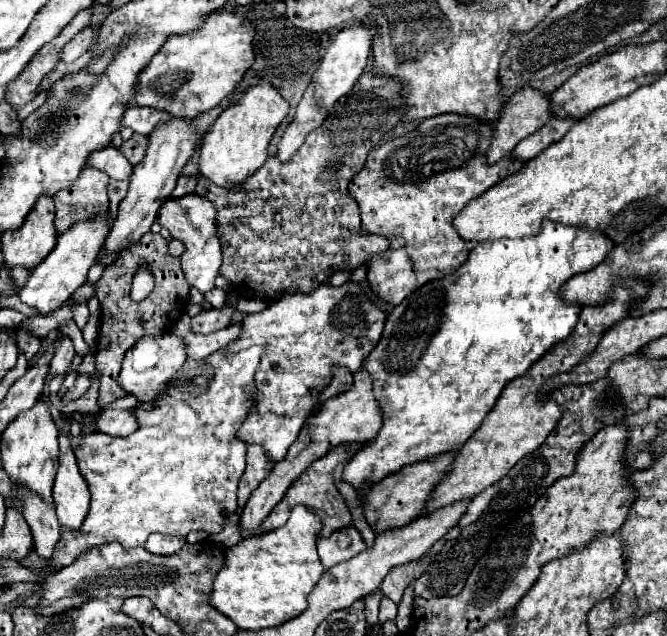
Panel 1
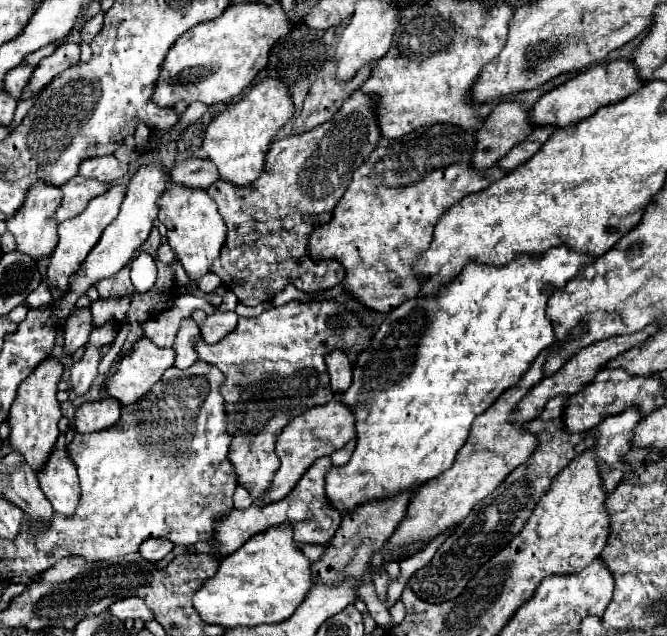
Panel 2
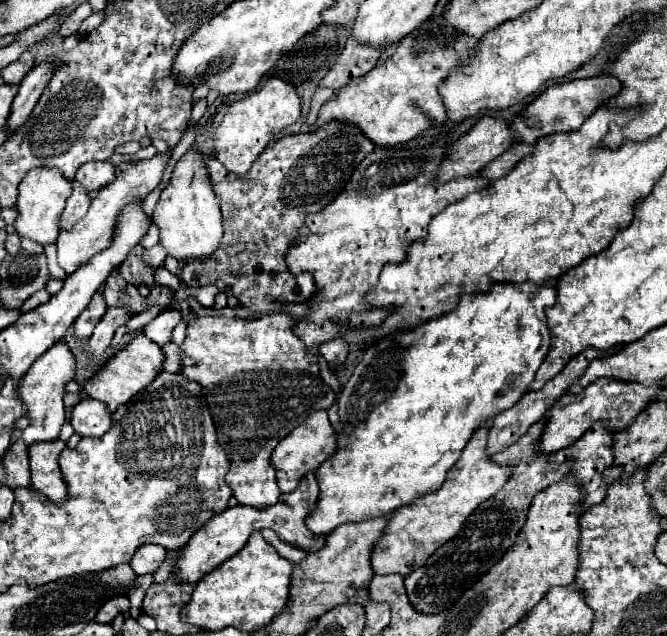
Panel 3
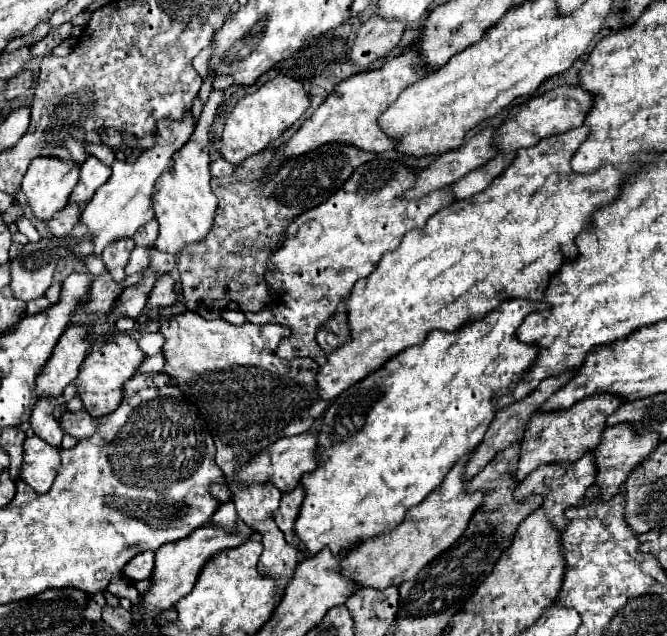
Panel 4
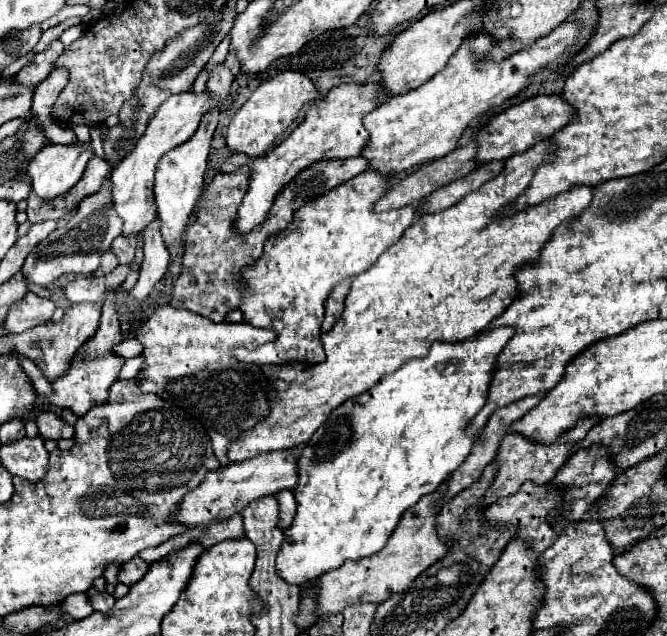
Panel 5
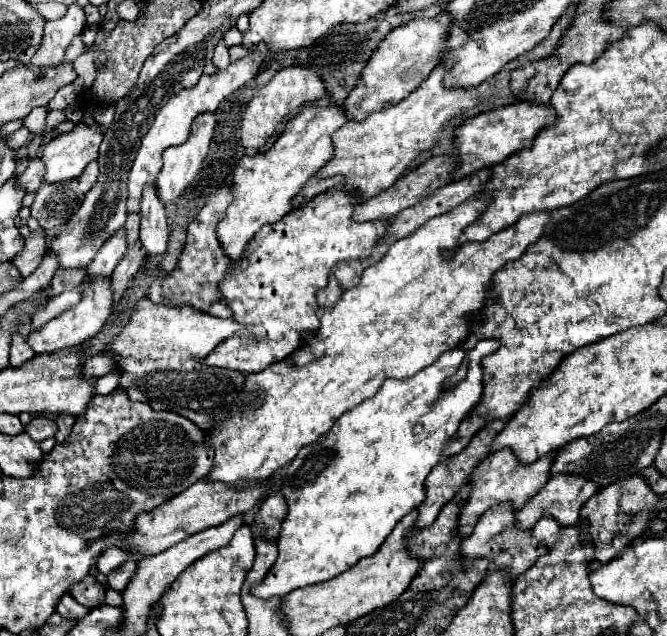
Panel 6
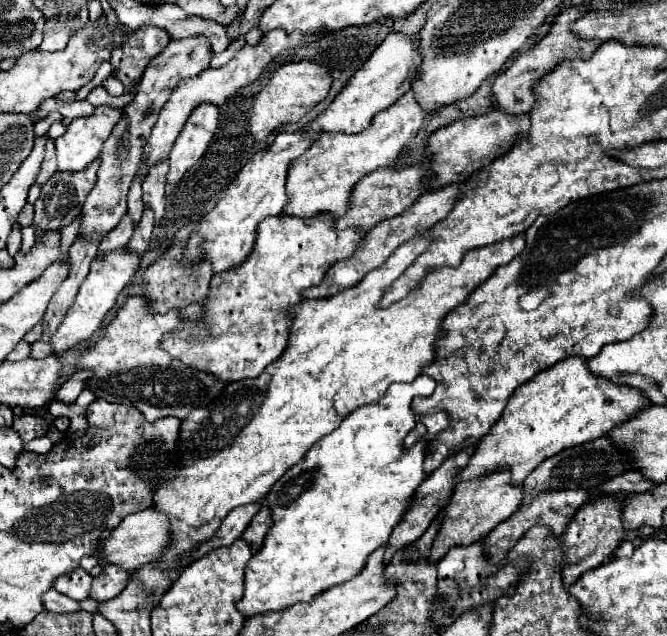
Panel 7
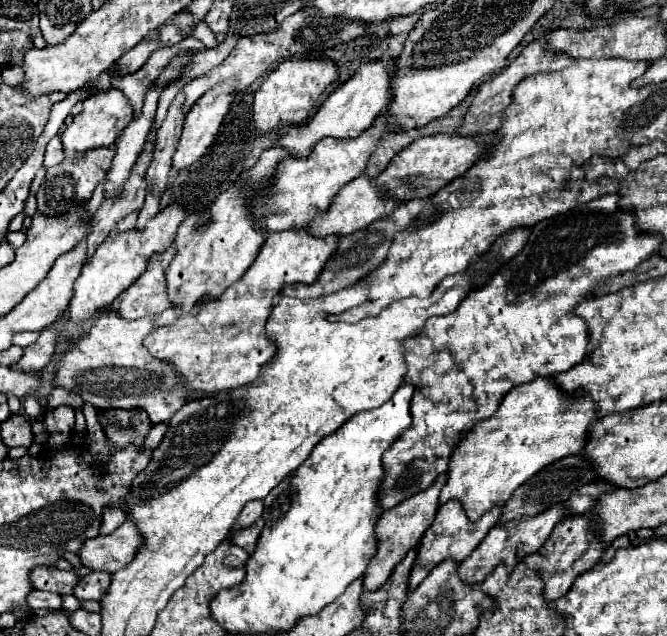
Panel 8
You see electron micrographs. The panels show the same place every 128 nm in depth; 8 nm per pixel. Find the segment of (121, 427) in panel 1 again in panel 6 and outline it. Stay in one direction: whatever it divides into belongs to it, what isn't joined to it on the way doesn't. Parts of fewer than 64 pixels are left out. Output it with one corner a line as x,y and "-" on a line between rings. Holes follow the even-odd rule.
34,416
32,422
26,426
26,432
28,432
34,440
42,442
42,440
46,440
46,438
54,438
54,434
58,432
58,426
56,426
56,422
54,422
52,418

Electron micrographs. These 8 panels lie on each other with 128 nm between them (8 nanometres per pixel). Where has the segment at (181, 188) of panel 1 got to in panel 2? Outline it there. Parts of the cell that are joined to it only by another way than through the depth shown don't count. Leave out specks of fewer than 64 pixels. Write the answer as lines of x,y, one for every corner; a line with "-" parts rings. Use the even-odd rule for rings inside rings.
178,154
176,164
170,172
170,180
186,188
206,190
212,182
218,180
218,170
214,168
214,164
210,164
210,160

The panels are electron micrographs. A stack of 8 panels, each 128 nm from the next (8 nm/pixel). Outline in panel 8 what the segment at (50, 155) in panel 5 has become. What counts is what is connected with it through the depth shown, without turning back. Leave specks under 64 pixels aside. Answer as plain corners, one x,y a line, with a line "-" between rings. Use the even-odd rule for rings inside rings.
110,88
108,92
100,92
96,96
88,96
84,100
84,110
78,116
74,116
72,124
60,136
64,146
64,156
70,160
76,160
92,148
112,146
114,136
118,136
118,128
122,128
122,124
126,124
130,116
132,116
132,106
116,88

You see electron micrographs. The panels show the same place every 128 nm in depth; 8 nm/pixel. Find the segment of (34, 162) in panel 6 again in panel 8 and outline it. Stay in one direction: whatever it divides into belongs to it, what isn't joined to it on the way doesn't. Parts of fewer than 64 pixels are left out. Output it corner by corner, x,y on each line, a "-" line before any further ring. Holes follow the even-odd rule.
54,136
50,142
48,142
48,148
46,148
46,158
44,158
44,168
52,168
56,164
60,164
64,160
62,156
62,142
60,142
60,136

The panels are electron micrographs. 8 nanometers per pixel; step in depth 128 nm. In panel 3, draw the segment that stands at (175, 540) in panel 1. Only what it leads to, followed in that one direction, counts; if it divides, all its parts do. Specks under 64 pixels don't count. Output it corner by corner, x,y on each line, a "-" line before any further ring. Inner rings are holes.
144,544
130,560
130,566
134,566
134,572
138,572
138,576
154,574
158,566
164,562
164,558
166,558
166,548
160,548
158,544

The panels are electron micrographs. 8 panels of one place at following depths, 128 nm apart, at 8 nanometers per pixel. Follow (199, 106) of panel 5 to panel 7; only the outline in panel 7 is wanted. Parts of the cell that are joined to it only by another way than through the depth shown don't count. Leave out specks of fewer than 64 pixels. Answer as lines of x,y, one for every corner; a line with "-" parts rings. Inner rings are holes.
264,34
262,40
260,40
256,46
248,46
248,44
246,44
240,52
236,52
236,56
234,56
226,66
216,68
216,70
214,70
214,68
208,68
208,70
200,72
194,80
184,80
182,84
178,84
178,88
176,88
176,90
172,92
172,96
170,96
170,102
164,104
164,108
162,108
162,112
160,112
160,116
158,116
158,122
156,122
156,126
152,128
152,136
150,136
150,140
148,140
146,148
144,148
144,158
146,158
146,160
140,164
140,168
142,168
142,178
146,178
148,172
150,172
150,168
154,168
158,162
162,162
162,160
168,156
168,152
170,152
176,136
182,132
188,116
190,116
200,104
206,102
206,104
220,106
228,96
232,96
232,92
236,92
236,90
242,88
242,86
252,84
252,82
264,72
264,68
268,66
270,58
274,58
274,50
266,50
266,34

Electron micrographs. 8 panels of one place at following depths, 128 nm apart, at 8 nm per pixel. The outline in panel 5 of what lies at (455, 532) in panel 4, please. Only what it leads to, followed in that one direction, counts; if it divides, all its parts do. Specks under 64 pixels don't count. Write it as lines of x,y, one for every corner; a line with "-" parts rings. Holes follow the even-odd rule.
444,480
432,494
422,498
414,508
408,508
402,514
398,528
394,530
394,534
380,552
360,560
346,560
340,568
334,568
320,578
320,590
318,590
320,616
342,612
346,606
358,602
384,602
392,594
404,592
418,574
422,574
426,568
430,568
434,562
438,562
448,554
450,546
444,540
440,540
436,530
436,516
440,512
438,504
444,498
446,486
448,480

